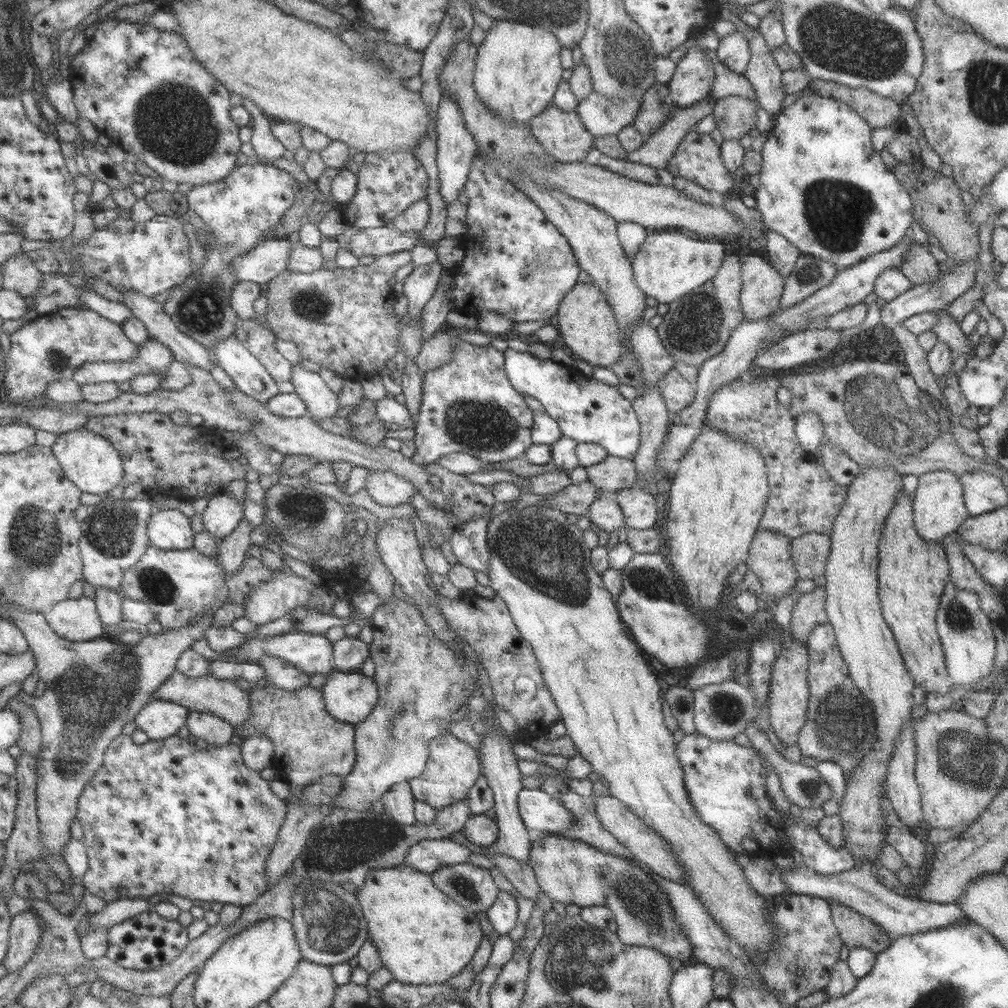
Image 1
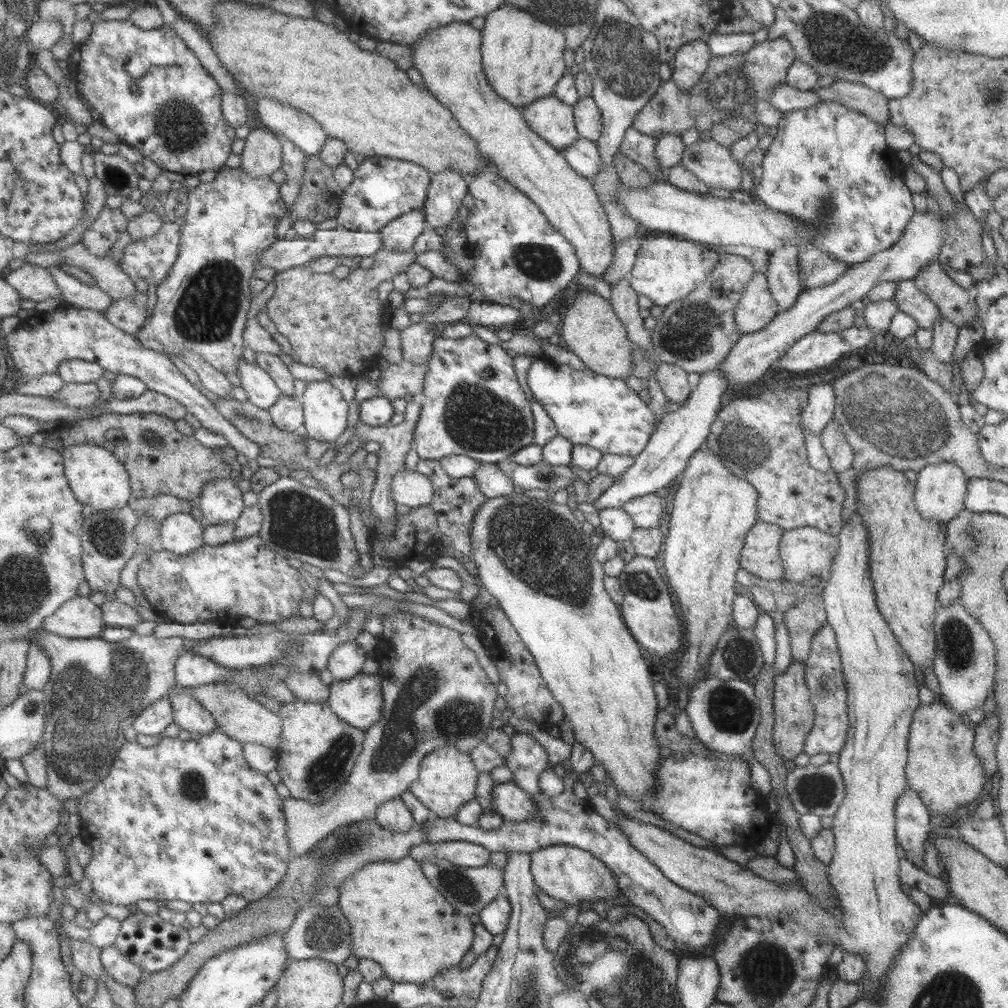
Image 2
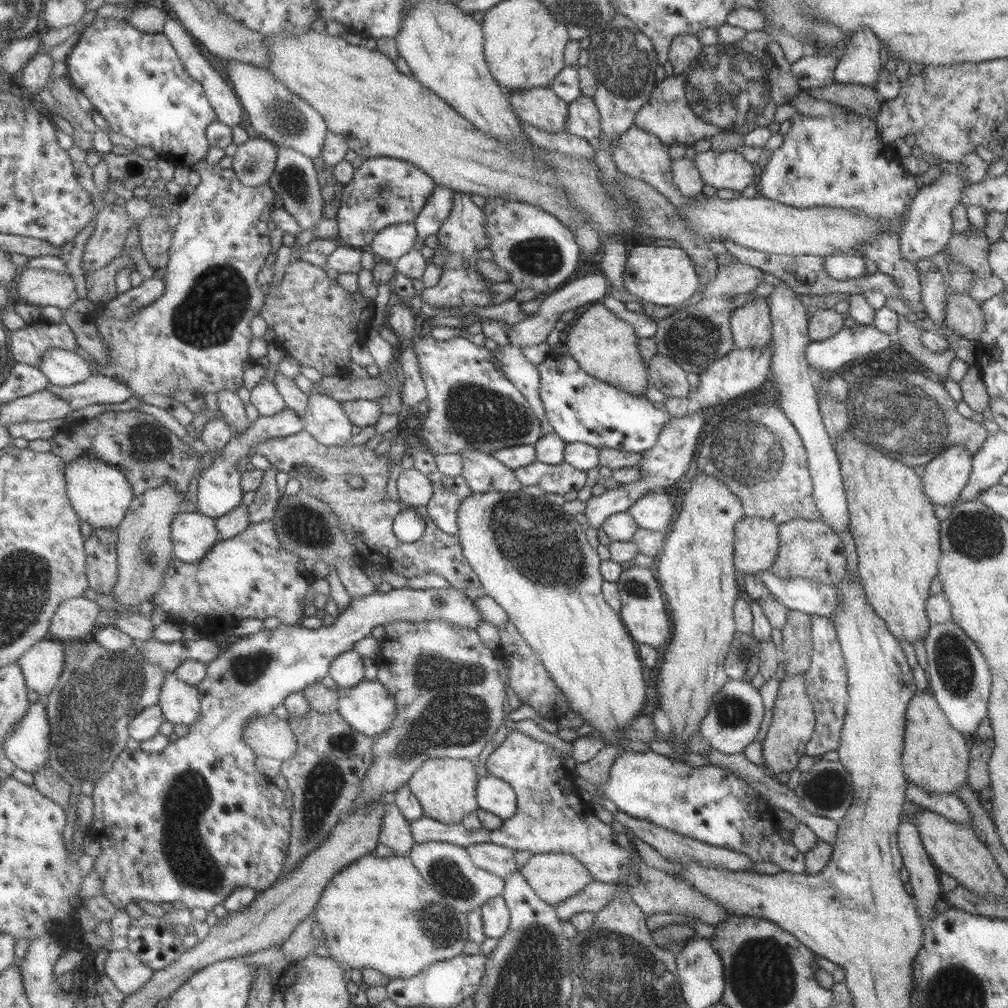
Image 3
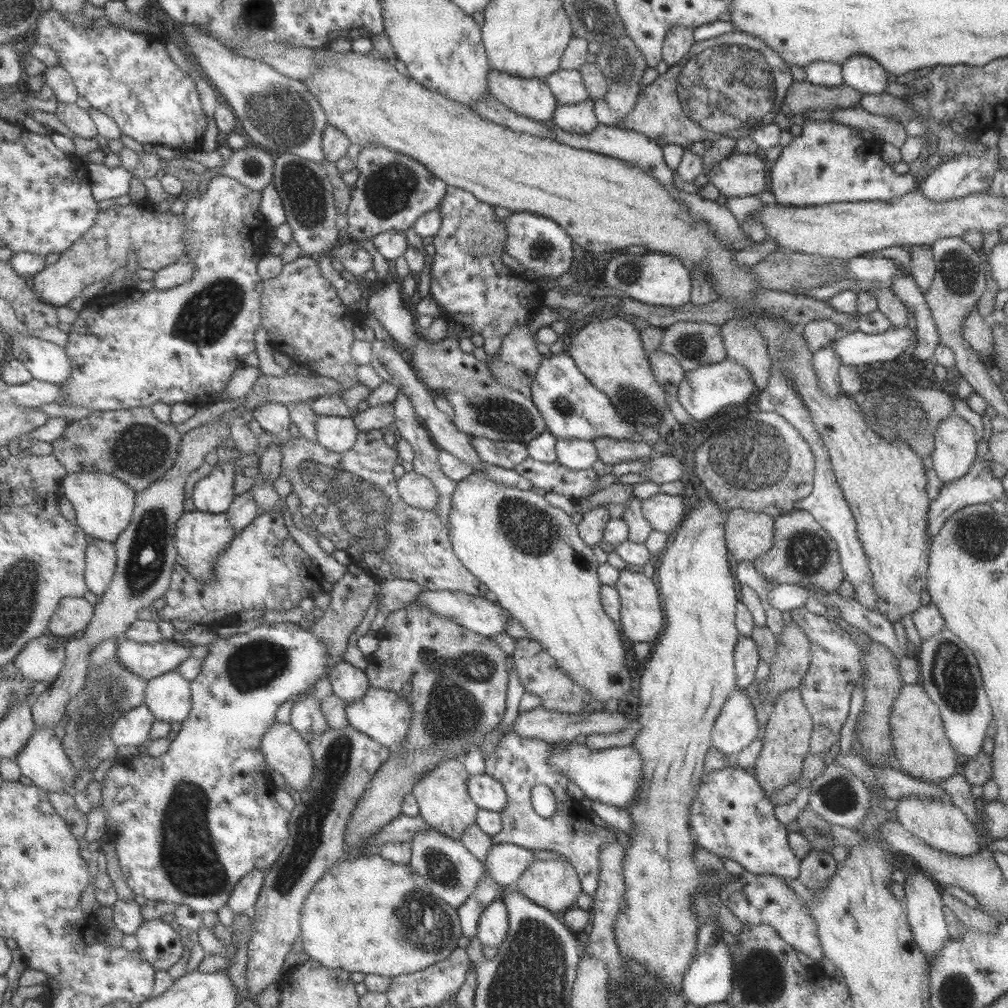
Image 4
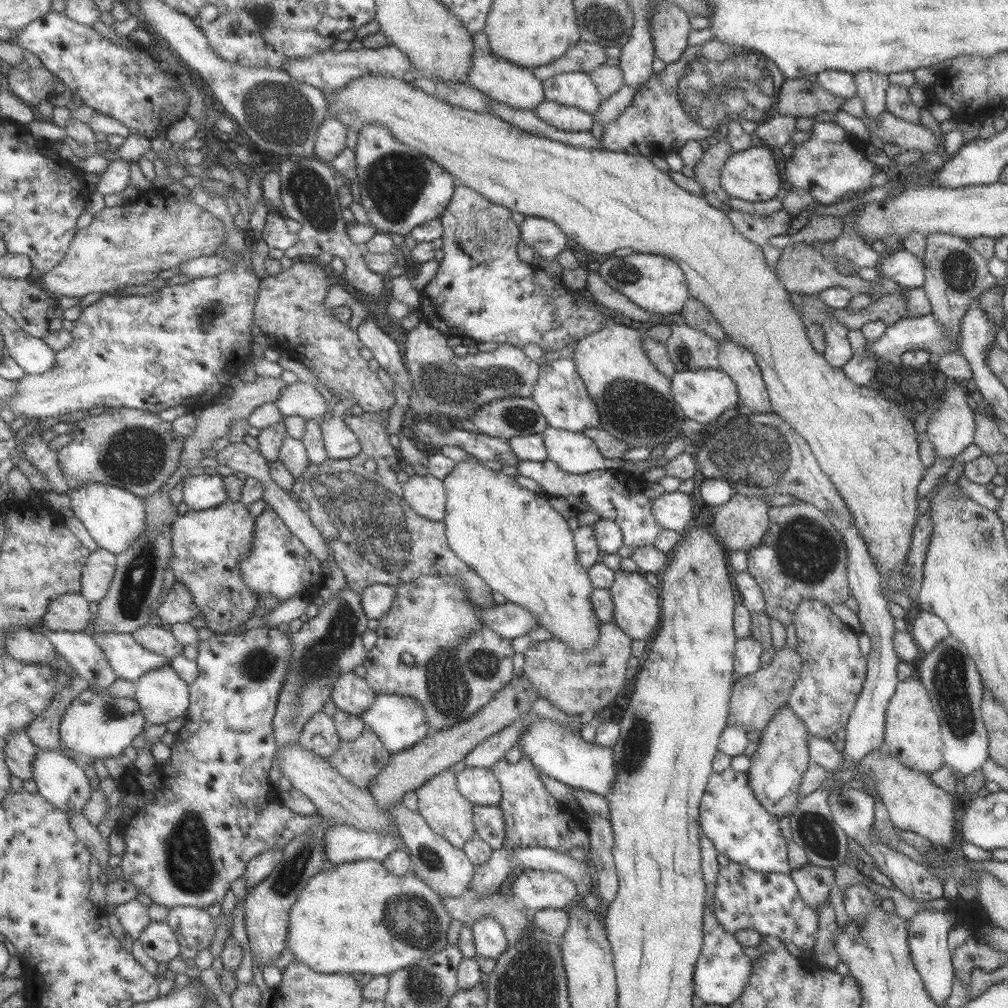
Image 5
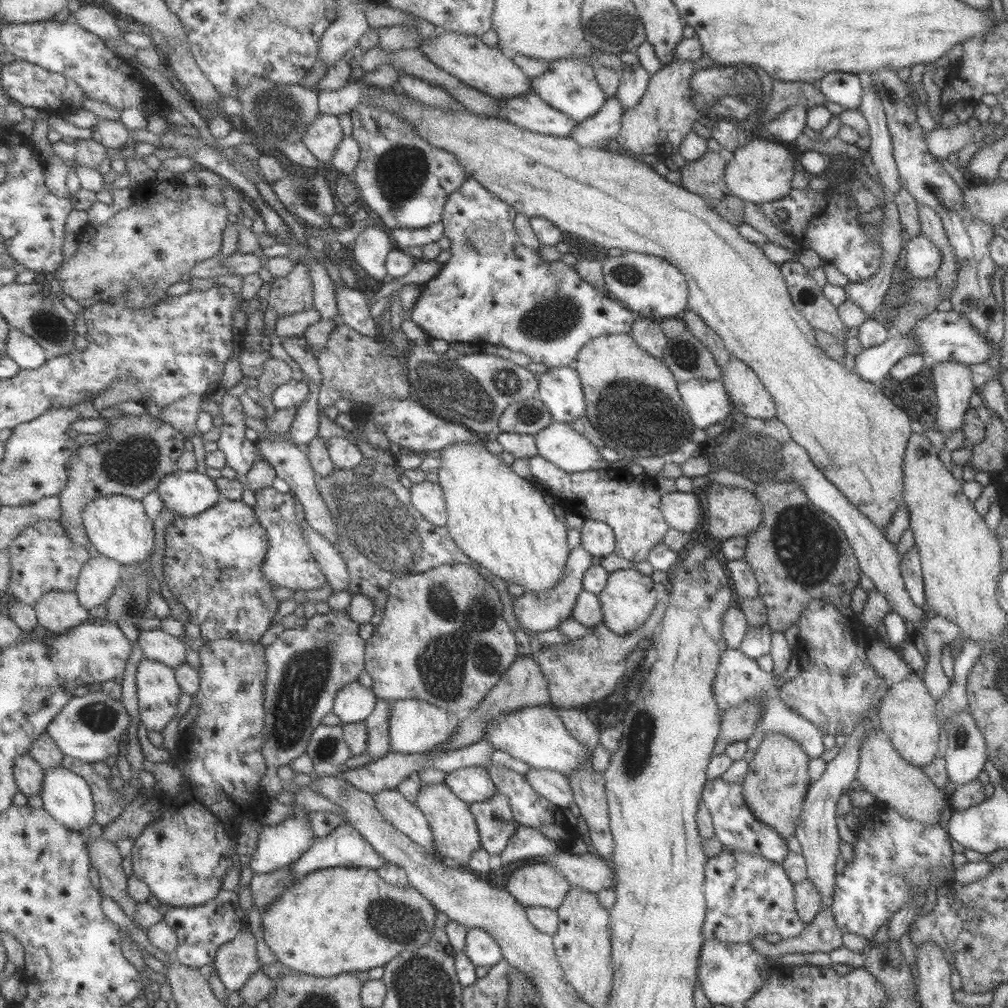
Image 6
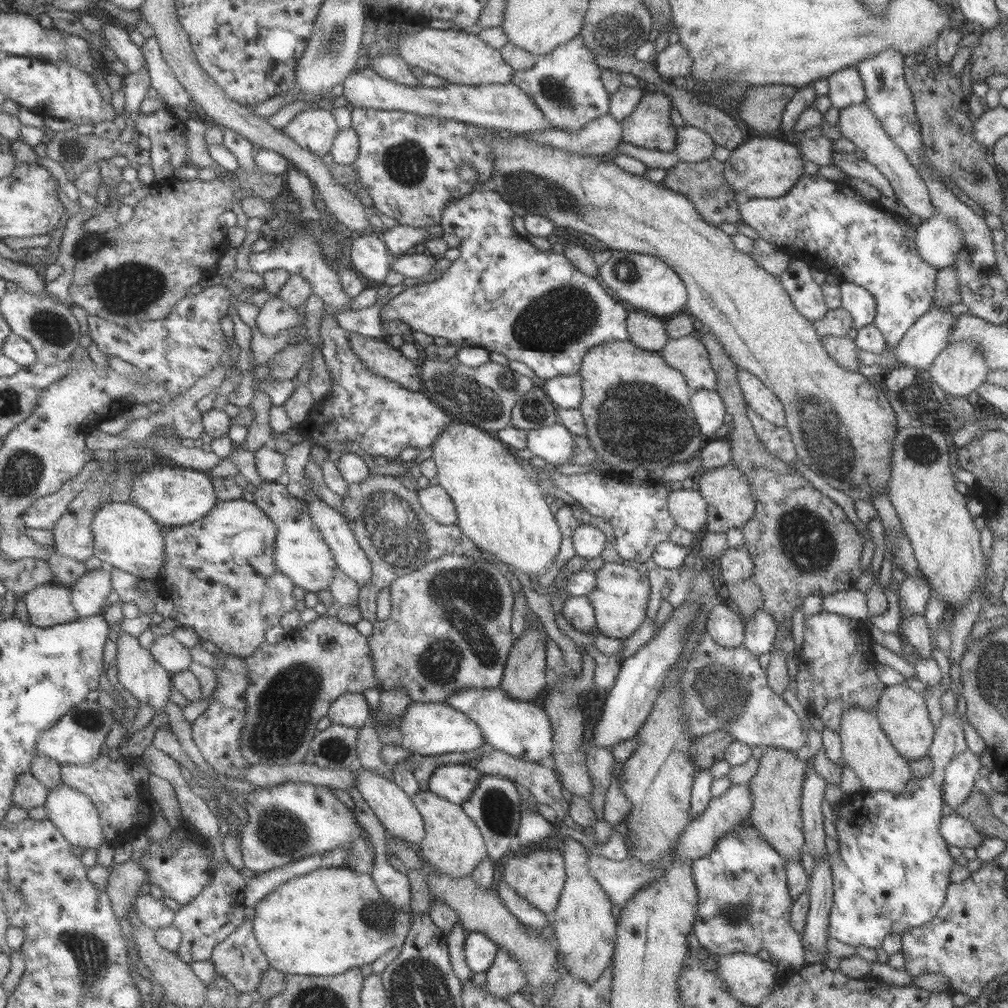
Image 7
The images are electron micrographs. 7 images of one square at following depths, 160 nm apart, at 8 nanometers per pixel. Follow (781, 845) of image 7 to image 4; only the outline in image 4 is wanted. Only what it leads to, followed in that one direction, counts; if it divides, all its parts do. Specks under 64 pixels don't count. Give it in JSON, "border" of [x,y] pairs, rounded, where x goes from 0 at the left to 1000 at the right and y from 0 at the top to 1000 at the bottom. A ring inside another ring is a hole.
{"border":[[[792,683],[776,687],[761,705],[762,714],[758,719],[756,739],[747,761],[750,775],[757,783],[759,791],[763,792],[770,784],[785,778],[794,770],[797,753],[804,746],[806,712],[797,700]]]}

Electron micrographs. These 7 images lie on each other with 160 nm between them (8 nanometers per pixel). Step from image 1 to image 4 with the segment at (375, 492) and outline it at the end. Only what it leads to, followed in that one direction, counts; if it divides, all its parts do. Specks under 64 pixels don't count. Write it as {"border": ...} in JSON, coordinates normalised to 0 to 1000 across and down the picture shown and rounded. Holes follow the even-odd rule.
{"border":[[[411,465],[395,476],[395,485],[404,500],[412,504],[432,507],[438,498],[438,492],[432,479],[424,472],[412,468]]]}

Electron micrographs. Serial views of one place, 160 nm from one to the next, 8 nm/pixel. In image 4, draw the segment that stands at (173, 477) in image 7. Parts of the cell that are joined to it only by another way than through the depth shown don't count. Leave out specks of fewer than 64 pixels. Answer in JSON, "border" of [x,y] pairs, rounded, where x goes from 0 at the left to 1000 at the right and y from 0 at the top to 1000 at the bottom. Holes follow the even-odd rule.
{"border":[[[229,459],[214,461],[211,468],[192,481],[191,499],[195,506],[210,509],[225,509],[235,493],[233,466]]]}

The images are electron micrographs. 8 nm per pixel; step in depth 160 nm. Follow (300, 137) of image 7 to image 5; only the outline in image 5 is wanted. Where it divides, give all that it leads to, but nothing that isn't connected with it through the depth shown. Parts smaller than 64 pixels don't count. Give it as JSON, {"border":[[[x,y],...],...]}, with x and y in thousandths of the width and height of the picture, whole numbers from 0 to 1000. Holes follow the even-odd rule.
{"border":[[[326,115],[316,128],[313,153],[316,158],[329,160],[344,147],[344,125]]]}

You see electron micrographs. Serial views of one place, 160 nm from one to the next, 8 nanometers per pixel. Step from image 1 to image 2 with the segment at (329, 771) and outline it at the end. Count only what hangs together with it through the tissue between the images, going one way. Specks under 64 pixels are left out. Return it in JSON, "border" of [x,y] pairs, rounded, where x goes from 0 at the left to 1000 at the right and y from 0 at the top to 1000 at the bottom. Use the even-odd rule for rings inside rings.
{"border":[[[296,692],[293,696],[280,697],[279,704],[275,708],[282,716],[280,738],[277,742],[278,757],[275,764],[280,777],[288,782],[291,791],[303,795],[303,797],[307,796],[309,799],[314,800],[328,795],[334,789],[335,784],[347,773],[355,752],[361,745],[365,726],[341,715],[328,702],[324,694],[309,696]]]}

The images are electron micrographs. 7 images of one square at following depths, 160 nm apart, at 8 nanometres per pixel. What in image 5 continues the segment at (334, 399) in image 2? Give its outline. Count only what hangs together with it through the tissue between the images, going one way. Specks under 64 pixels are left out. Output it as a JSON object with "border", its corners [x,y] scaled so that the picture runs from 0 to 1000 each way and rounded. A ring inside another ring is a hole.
{"border":[[[340,396],[340,399],[334,401],[330,414],[318,420],[325,454],[332,456],[352,454],[359,447],[360,440],[357,435],[342,418],[342,409],[352,401],[351,397]]]}

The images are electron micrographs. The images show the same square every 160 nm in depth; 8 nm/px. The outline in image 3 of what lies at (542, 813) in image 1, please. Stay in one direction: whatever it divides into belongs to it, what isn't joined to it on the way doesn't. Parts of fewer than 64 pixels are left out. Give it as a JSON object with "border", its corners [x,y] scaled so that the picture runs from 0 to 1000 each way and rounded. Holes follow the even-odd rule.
{"border":[[[481,768],[473,774],[473,798],[474,802],[502,813],[511,808],[513,794],[509,783],[500,774]]]}

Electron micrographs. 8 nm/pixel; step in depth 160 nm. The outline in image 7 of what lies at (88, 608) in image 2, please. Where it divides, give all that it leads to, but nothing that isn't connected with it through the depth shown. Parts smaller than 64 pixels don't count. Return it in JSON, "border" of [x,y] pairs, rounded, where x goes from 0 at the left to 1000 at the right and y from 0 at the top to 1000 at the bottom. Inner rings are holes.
{"border":[[[42,580],[22,591],[29,615],[40,622],[75,616],[80,611],[71,597],[71,584],[59,580]]]}

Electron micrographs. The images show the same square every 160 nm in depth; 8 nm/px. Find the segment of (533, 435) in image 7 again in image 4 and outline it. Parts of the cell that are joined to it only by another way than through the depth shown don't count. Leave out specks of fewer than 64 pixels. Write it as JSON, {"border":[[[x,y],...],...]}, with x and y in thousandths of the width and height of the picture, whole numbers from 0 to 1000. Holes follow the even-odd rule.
{"border":[[[552,435],[552,458],[566,466],[580,466],[588,462],[593,455],[591,444],[587,438],[569,435]]]}

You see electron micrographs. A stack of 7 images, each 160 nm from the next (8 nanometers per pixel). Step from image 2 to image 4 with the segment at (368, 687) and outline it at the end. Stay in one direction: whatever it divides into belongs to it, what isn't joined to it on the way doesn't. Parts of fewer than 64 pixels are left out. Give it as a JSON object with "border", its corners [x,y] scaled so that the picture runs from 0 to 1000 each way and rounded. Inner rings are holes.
{"border":[[[370,681],[362,690],[345,698],[344,706],[350,722],[361,726],[370,734],[375,734],[388,744],[393,743],[399,736],[403,736],[411,716],[411,698],[407,694],[398,690],[398,688]]]}

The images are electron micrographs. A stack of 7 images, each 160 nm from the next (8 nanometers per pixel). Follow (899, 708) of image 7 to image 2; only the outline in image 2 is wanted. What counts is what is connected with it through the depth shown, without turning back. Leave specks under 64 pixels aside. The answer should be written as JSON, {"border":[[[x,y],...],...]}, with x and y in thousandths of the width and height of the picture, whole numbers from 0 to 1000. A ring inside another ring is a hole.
{"border":[[[931,695],[912,699],[906,707],[900,733],[900,752],[897,762],[899,780],[909,786],[921,806],[935,809],[938,814],[950,802],[959,802],[968,792],[973,792],[977,786],[975,777],[980,772],[970,752],[965,748],[964,738],[966,735],[966,720],[961,718],[957,712],[945,708]]]}

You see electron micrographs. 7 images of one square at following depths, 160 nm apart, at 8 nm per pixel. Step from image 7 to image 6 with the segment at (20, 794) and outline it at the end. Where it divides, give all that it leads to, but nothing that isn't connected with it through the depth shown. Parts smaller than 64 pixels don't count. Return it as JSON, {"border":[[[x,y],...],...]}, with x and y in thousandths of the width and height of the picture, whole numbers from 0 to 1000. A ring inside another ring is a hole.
{"border":[[[29,745],[16,754],[15,768],[18,783],[27,792],[42,788],[46,776],[46,764],[30,749]]]}

